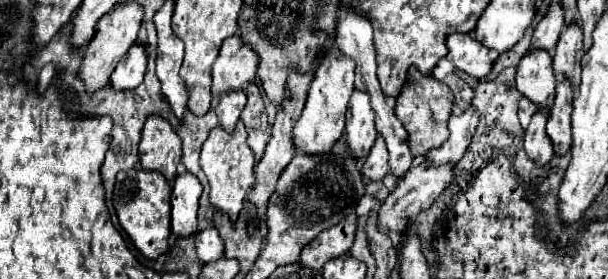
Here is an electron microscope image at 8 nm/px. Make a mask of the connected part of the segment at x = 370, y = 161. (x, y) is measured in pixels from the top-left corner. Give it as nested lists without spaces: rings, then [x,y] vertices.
[[[376,138],[376,144],[372,146],[364,166],[362,166],[362,174],[368,176],[370,180],[382,180],[388,174],[388,148],[384,138]]]

